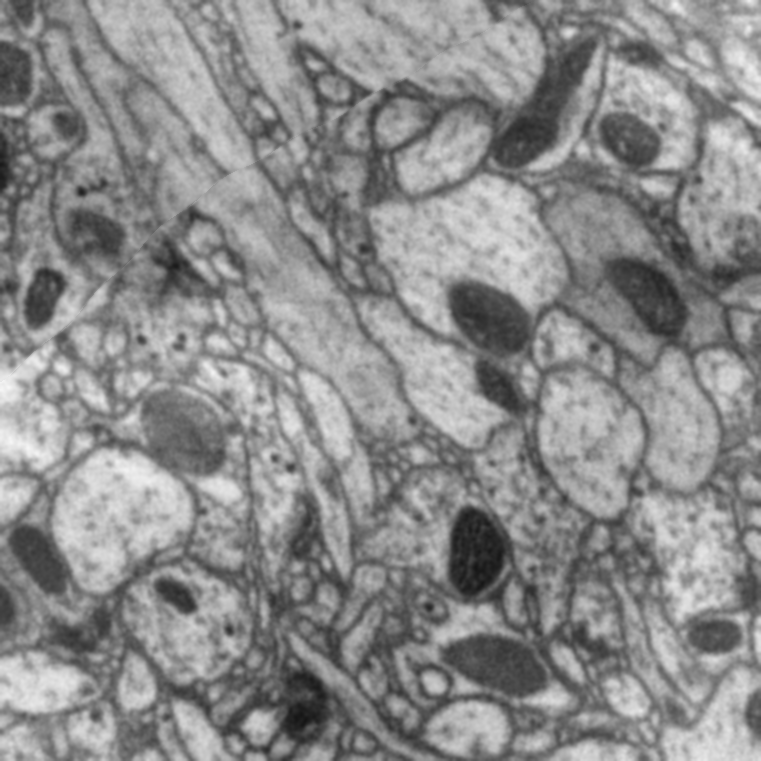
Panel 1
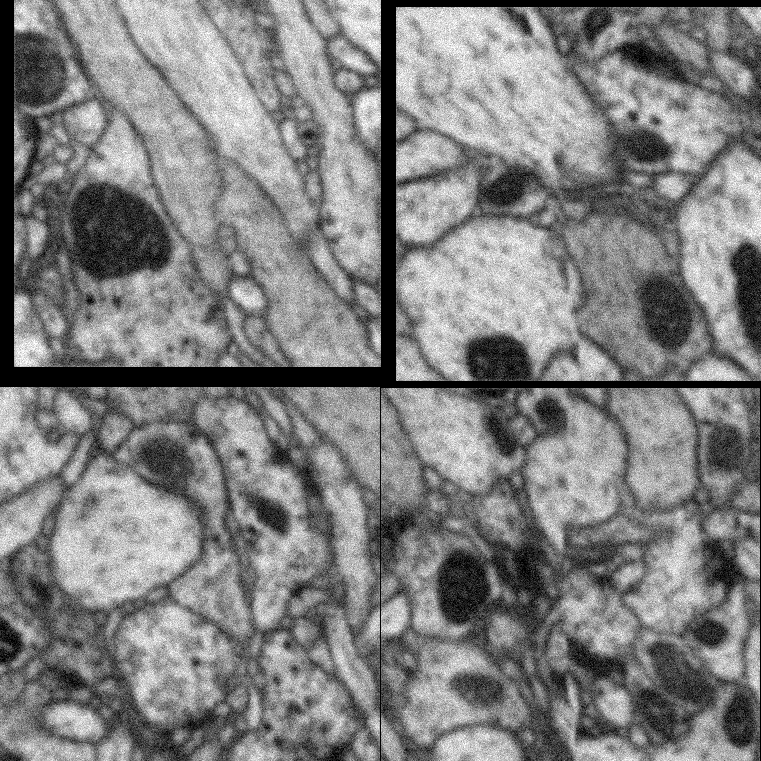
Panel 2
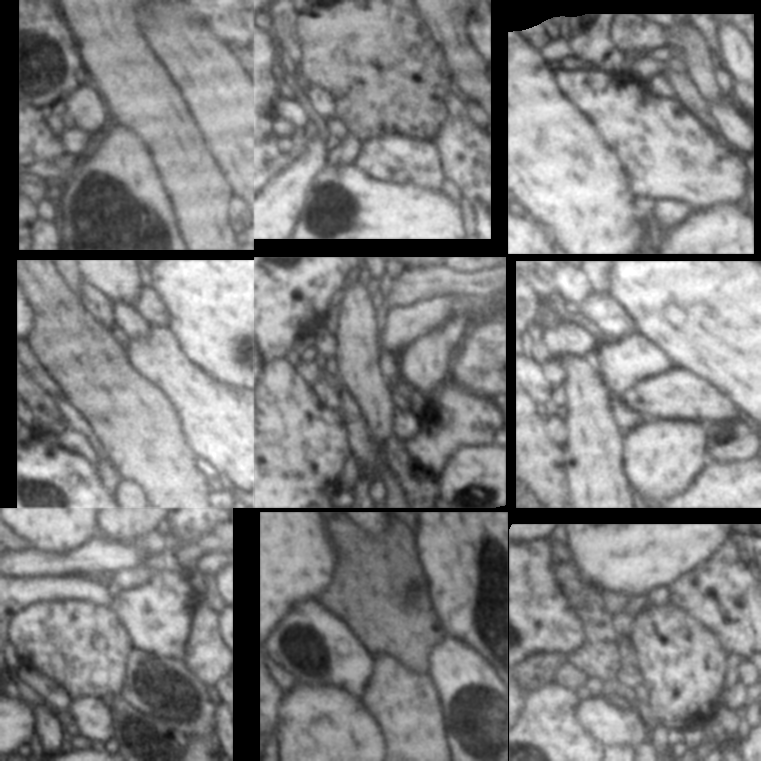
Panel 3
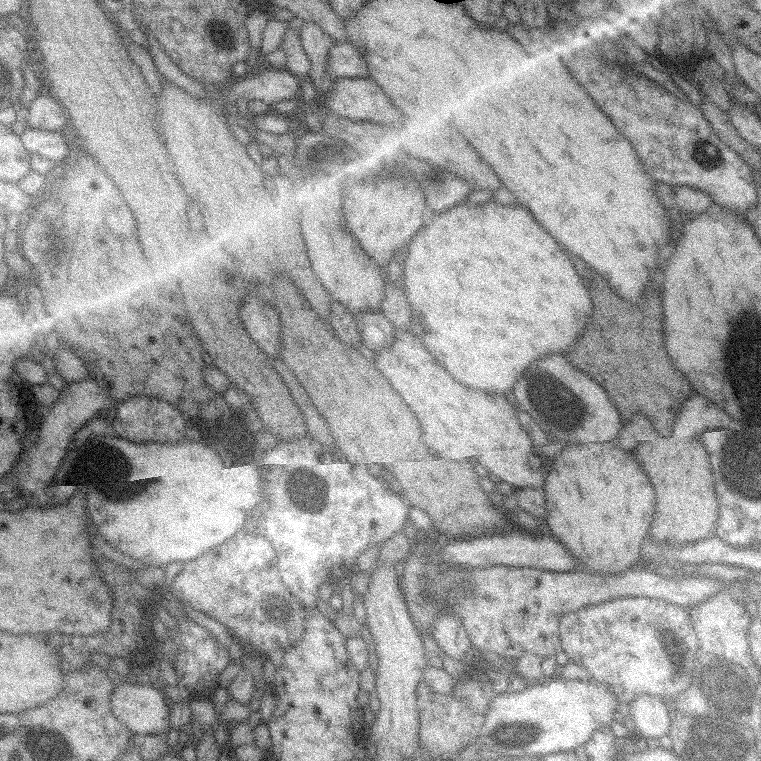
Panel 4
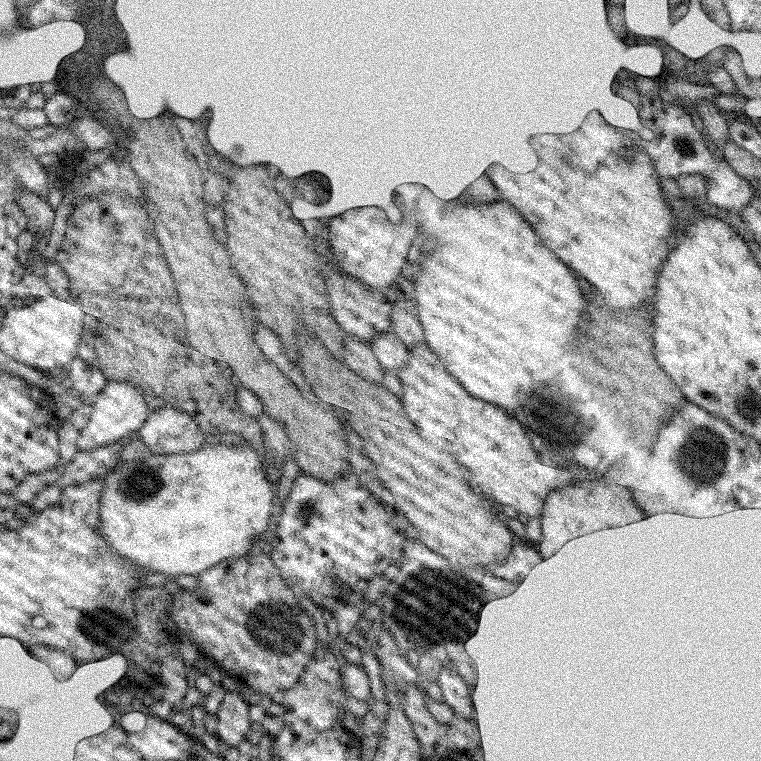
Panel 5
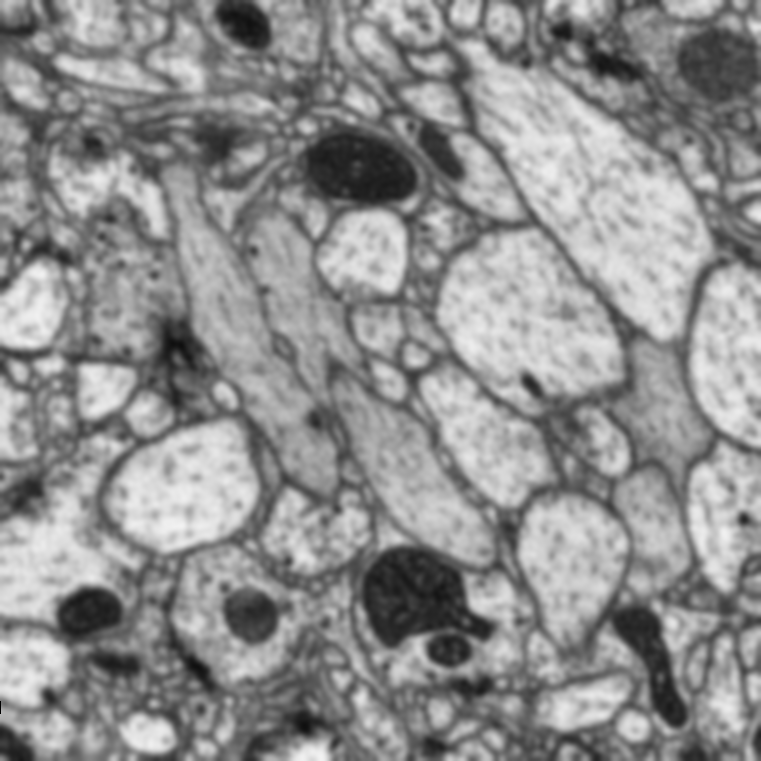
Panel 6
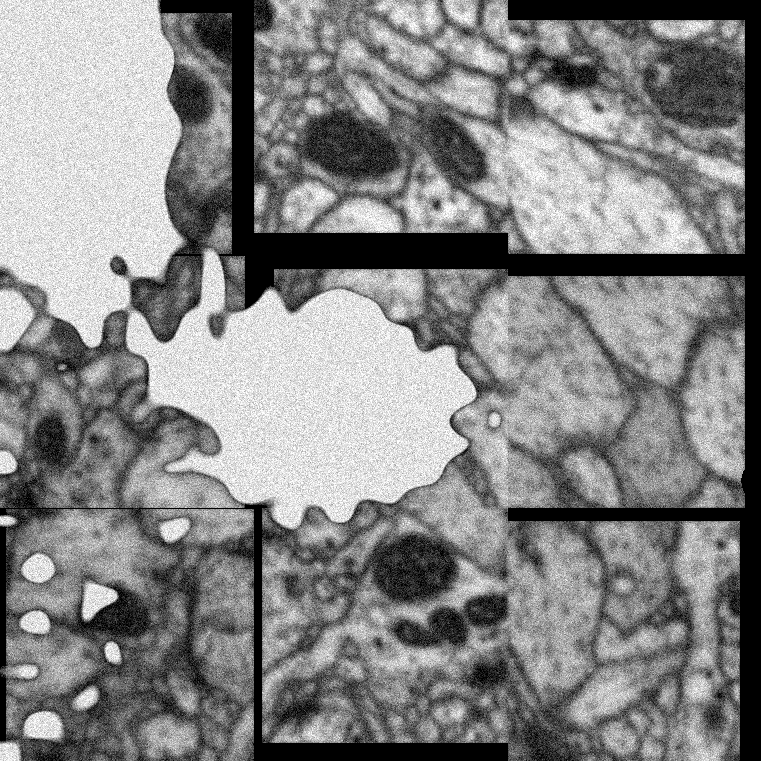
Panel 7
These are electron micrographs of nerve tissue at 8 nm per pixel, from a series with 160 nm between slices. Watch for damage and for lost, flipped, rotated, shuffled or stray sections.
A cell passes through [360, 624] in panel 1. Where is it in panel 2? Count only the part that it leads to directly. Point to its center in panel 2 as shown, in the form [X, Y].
[388, 622]

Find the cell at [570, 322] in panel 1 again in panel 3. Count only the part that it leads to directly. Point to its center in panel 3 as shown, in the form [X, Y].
[319, 650]

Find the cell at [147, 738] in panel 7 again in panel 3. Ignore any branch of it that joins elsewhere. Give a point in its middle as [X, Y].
[613, 727]

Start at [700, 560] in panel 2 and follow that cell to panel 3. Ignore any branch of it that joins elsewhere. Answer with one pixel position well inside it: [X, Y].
[158, 615]

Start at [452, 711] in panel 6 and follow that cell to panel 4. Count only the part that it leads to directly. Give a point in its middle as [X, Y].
[448, 632]

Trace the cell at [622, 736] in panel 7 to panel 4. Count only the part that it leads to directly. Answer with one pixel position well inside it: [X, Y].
[650, 716]

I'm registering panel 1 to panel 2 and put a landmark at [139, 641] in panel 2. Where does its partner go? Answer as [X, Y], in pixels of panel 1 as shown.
[151, 608]

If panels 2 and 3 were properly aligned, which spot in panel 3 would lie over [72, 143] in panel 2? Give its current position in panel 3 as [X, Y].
[74, 135]

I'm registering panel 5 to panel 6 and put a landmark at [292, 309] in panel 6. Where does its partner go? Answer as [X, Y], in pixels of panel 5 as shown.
[285, 313]

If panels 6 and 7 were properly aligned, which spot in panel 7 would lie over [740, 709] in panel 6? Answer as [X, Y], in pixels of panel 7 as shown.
[719, 722]

